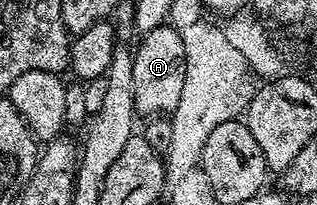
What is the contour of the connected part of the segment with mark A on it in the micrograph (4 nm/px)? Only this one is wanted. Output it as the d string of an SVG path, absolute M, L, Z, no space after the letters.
M164 24L140 35L141 43L133 50L131 77L135 108L141 116L169 116L179 104L185 79L183 36L175 25Z

